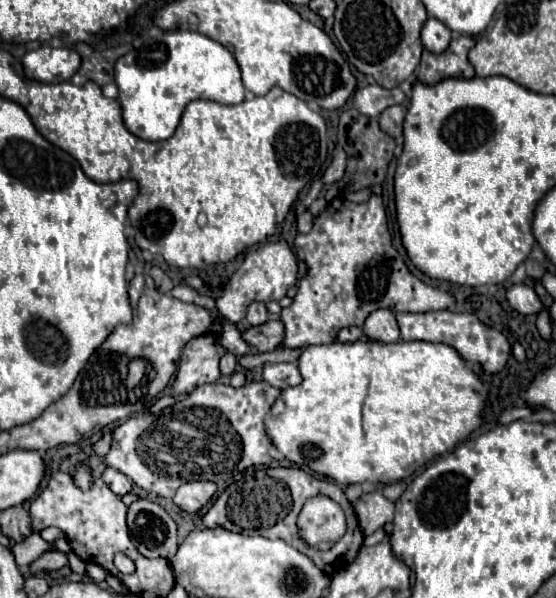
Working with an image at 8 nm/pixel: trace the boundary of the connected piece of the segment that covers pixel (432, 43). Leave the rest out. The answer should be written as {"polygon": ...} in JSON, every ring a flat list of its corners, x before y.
{"polygon":[[428,17,422,27,422,43,428,51,444,51,452,39,450,29,434,17]]}

